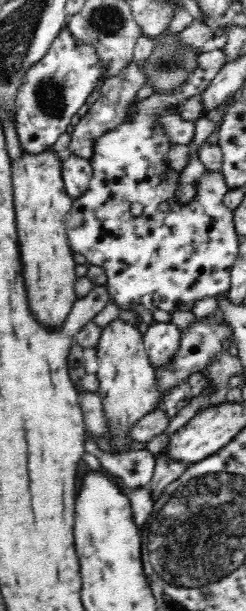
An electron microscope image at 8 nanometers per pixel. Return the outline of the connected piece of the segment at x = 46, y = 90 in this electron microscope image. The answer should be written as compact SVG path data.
M65 28L51 45L47 56L35 64L25 75L24 83L16 94L16 132L22 152L39 154L51 150L62 134L69 133L71 117L86 104L87 96L95 90L97 82L105 79L105 66L98 60L91 45L77 43Z

